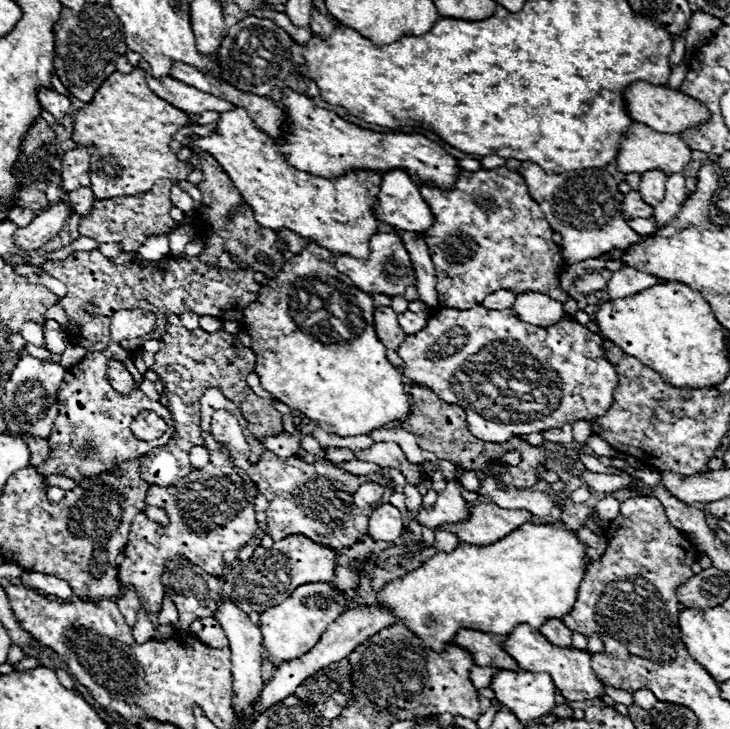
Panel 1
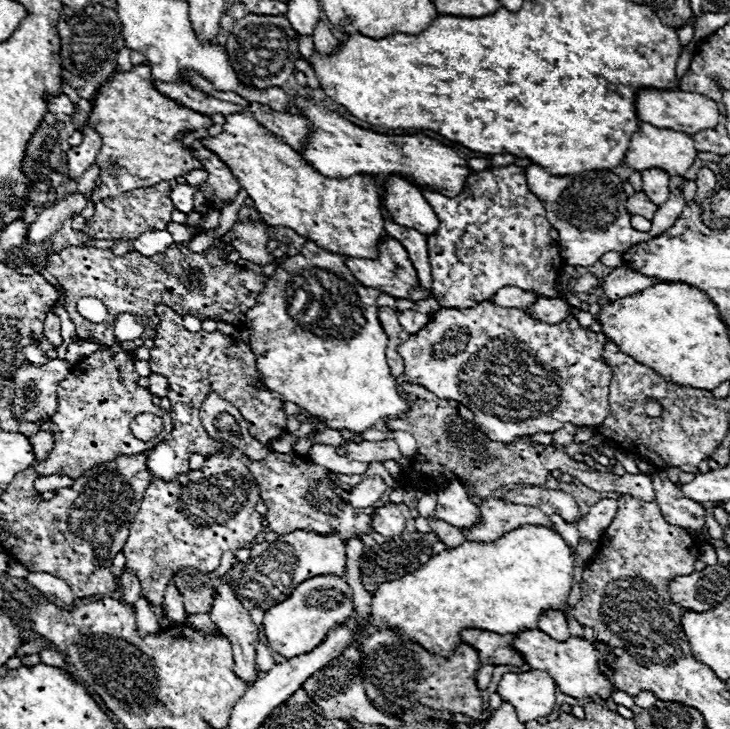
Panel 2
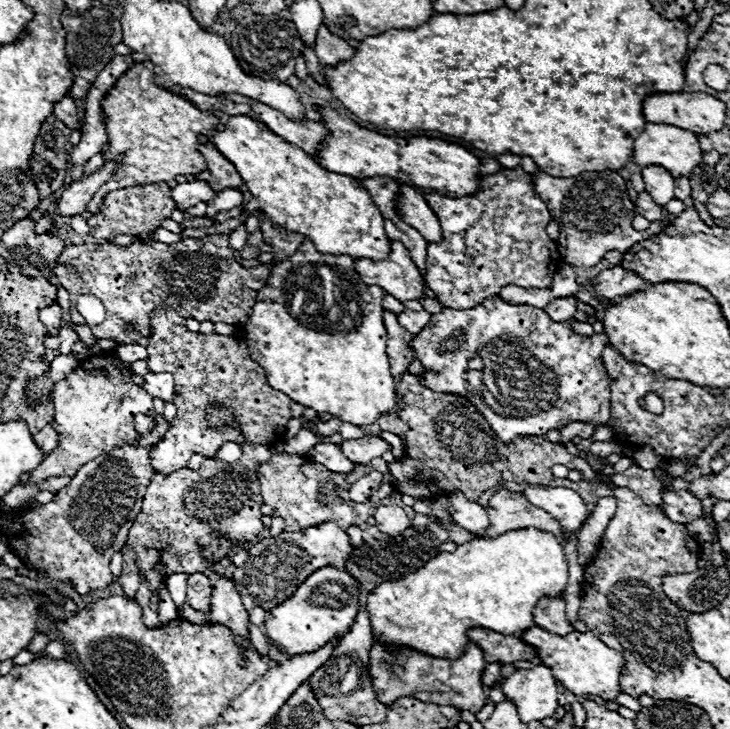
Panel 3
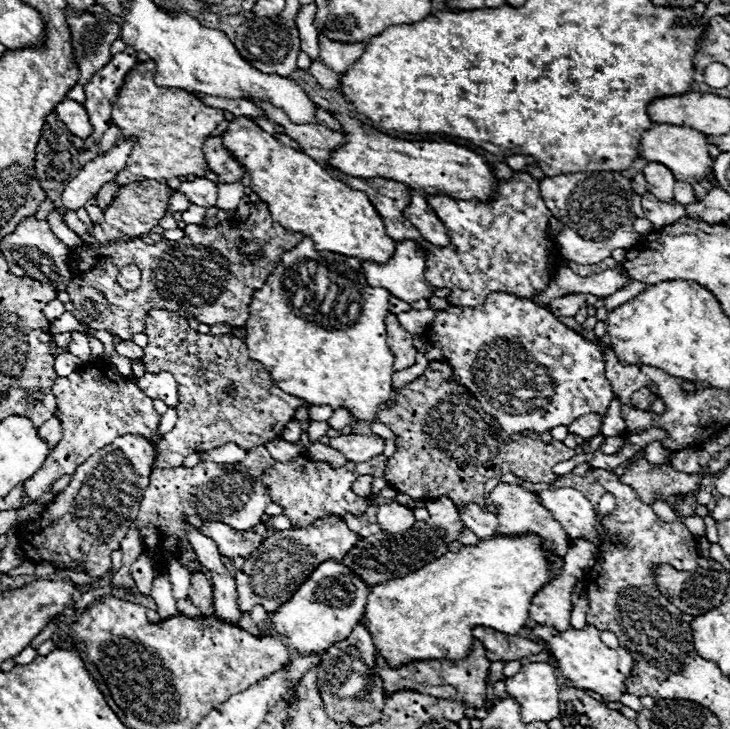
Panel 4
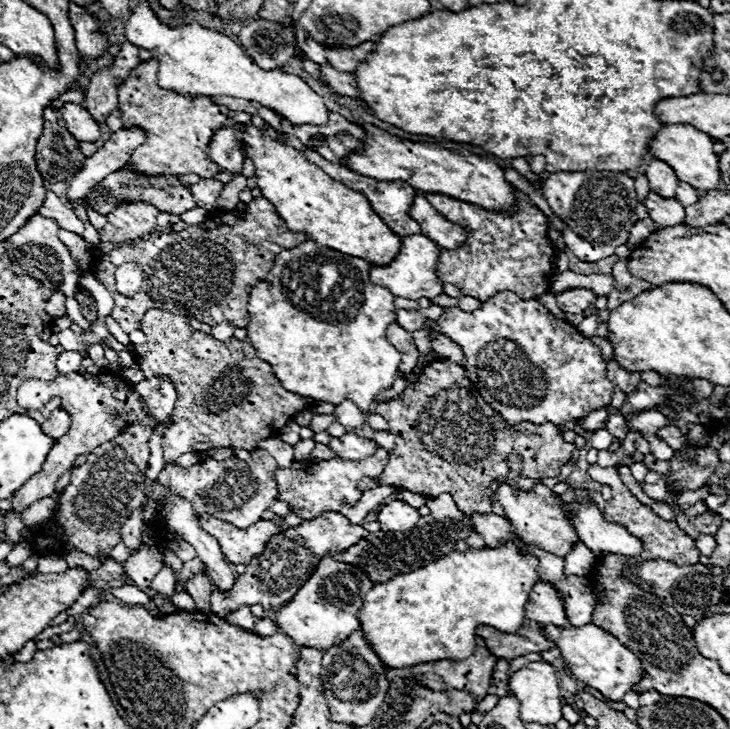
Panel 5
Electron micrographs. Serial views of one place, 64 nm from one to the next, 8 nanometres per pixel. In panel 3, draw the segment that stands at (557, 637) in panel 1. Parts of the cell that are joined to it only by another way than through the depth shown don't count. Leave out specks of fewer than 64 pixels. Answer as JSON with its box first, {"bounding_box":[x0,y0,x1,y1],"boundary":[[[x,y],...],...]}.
{"bounding_box":[534,594,572,636],"boundary":[[[566,594],[560,598],[540,598],[534,606],[534,622],[558,636],[572,632],[572,624],[566,618]]]}

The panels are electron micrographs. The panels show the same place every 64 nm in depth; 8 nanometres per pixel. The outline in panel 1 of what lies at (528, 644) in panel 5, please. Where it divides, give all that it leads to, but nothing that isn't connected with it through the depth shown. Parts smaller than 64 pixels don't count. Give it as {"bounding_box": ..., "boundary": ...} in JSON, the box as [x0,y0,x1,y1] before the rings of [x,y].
{"bounding_box":[454,630,520,670],"boundary":[[[458,630],[454,644],[466,648],[472,656],[476,666],[496,666],[502,670],[520,670],[518,662],[506,654],[502,648],[506,636],[498,634],[486,634],[478,630]]]}

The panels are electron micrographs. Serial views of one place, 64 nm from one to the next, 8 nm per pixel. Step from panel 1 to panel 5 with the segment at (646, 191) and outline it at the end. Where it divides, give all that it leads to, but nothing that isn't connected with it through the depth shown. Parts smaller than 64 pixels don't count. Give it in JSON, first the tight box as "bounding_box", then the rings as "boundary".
{"bounding_box":[646,160,678,198],"boundary":[[[652,160],[646,166],[646,178],[650,182],[650,190],[664,196],[664,198],[674,198],[676,196],[676,186],[678,186],[678,176],[666,162]]]}

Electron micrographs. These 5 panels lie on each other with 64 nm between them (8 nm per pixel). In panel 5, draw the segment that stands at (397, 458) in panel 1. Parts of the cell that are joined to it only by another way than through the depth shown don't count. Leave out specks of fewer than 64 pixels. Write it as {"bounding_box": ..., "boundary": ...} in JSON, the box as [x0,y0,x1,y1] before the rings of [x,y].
{"bounding_box":[328,432,376,460],"boundary":[[[352,432],[340,438],[332,438],[328,446],[330,450],[334,450],[334,454],[338,454],[344,460],[362,460],[362,458],[368,458],[376,450],[376,442],[368,438],[360,438]]]}

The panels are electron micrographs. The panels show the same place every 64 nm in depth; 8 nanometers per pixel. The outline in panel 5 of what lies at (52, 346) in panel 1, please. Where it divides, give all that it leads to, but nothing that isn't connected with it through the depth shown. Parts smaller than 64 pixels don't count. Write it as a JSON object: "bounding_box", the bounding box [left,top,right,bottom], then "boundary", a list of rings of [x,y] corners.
{"bounding_box":[46,292,66,318],"boundary":[[[54,292],[50,296],[50,300],[46,302],[46,312],[52,318],[60,318],[64,314],[64,308],[66,308],[66,296],[62,292]]]}

